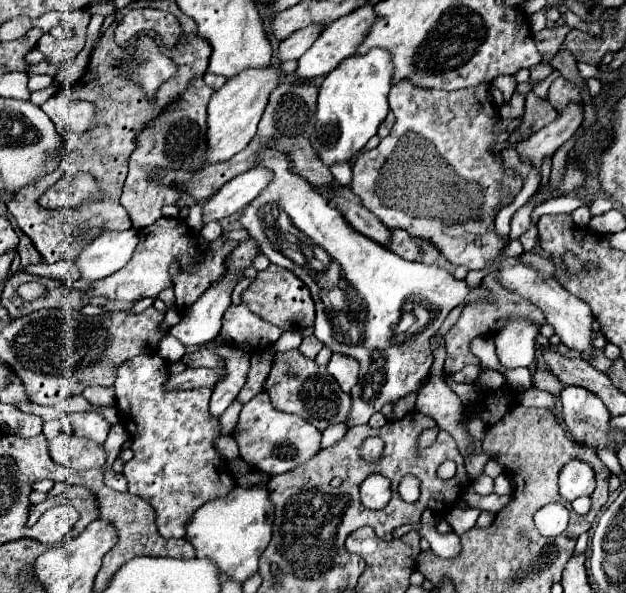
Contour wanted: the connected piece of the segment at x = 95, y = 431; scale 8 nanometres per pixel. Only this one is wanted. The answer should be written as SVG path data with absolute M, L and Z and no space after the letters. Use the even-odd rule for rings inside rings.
M96 412L72 414L70 422L76 436L84 436L90 440L106 440L110 430L109 423Z

